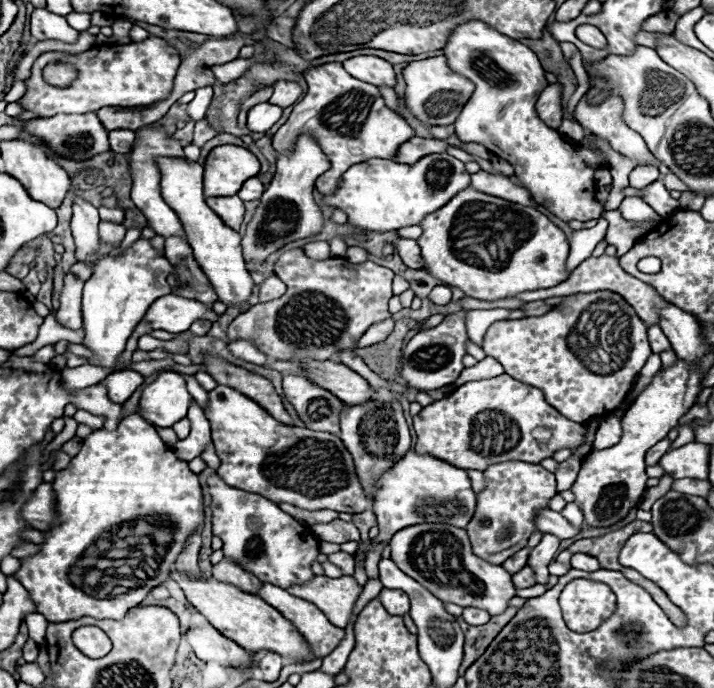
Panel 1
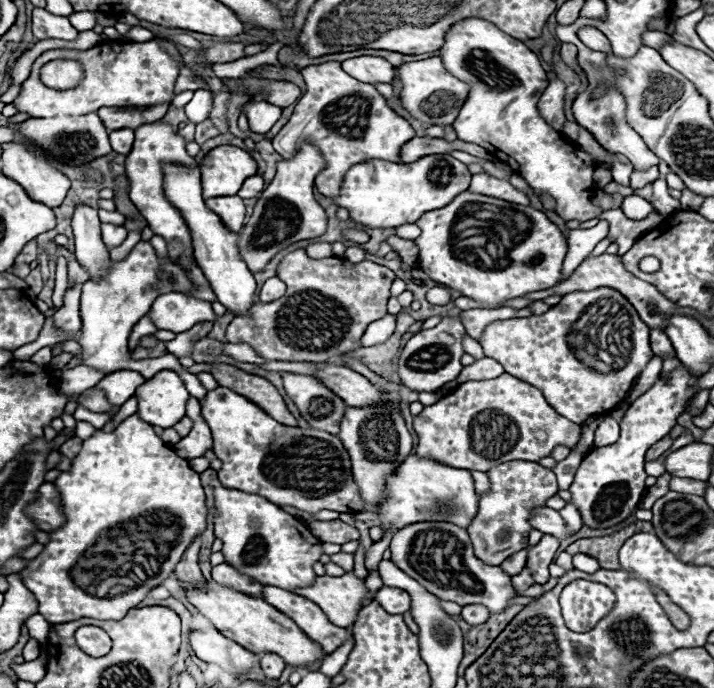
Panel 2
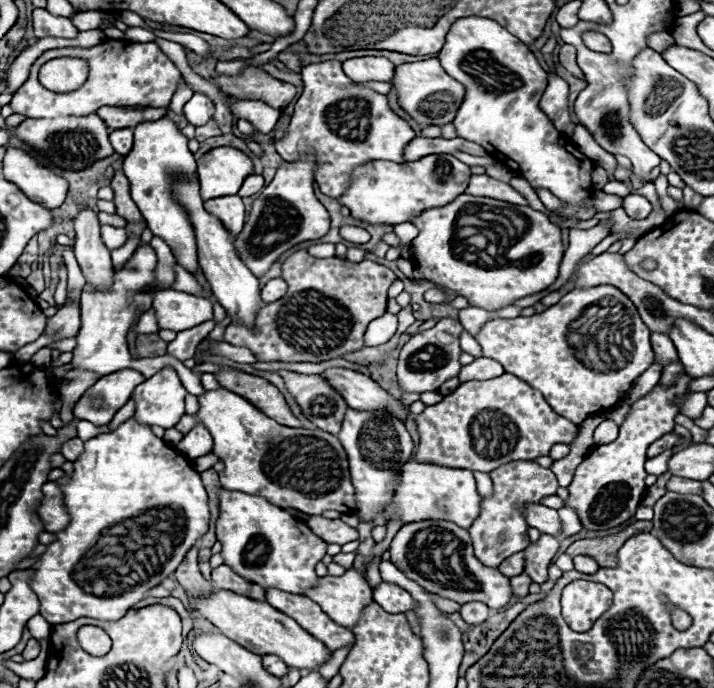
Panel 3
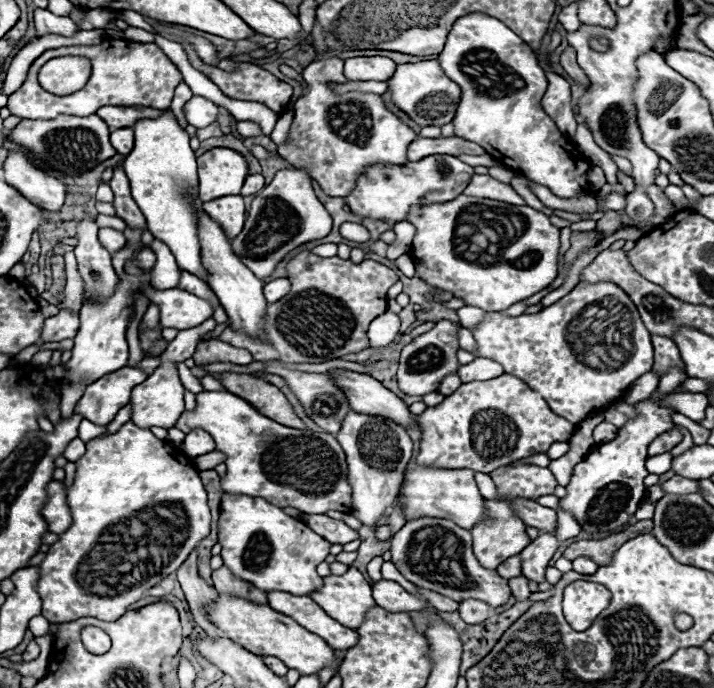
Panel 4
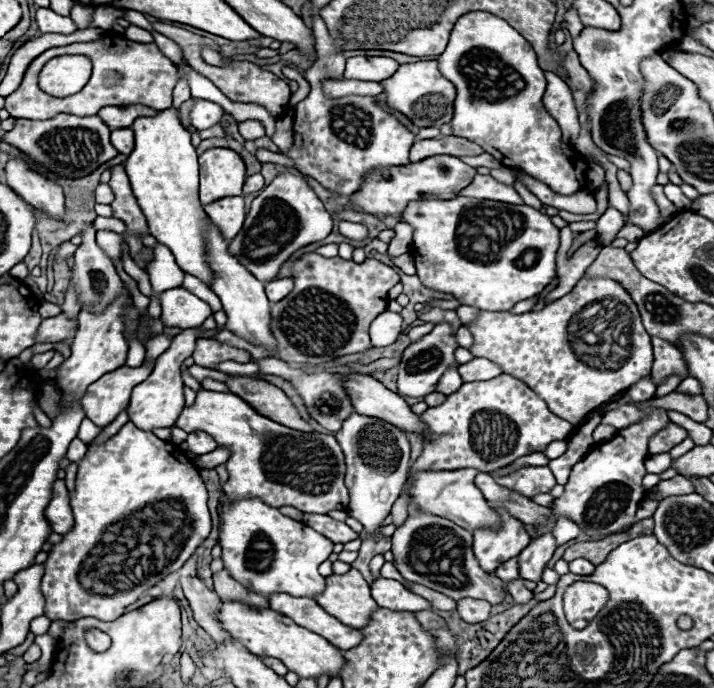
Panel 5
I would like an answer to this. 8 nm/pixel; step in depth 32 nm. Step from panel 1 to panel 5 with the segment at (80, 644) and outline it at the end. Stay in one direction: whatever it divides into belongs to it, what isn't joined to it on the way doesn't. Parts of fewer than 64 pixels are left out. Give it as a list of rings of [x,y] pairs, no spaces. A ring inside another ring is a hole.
[[[90,630],[86,634],[86,642],[88,642],[88,646],[92,650],[98,650],[98,652],[104,652],[106,646],[110,646],[110,638],[104,632],[100,632],[100,630]]]

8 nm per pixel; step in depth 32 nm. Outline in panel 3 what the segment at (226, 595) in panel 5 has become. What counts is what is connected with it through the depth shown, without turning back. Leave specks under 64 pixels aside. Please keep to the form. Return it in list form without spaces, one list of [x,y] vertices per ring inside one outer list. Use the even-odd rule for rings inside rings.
[[[226,564],[212,570],[212,582],[218,590],[230,590],[234,594],[240,594],[240,596],[246,596],[246,598],[252,598],[258,602],[266,602],[264,590],[260,586],[254,586],[246,578],[234,574]]]

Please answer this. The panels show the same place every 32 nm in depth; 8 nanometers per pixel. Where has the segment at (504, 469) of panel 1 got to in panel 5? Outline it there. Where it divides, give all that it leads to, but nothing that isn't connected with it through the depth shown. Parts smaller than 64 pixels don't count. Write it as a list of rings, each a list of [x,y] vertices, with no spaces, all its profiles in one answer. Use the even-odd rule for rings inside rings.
[[[528,466],[510,472],[504,478],[496,478],[502,486],[508,486],[514,492],[520,492],[524,496],[536,496],[542,492],[550,492],[554,486],[554,474],[548,466]],[[496,508],[502,516],[500,530],[476,530],[474,532],[474,556],[484,572],[496,570],[508,558],[514,558],[530,544],[530,536],[522,528],[522,522],[508,516],[506,510]]]

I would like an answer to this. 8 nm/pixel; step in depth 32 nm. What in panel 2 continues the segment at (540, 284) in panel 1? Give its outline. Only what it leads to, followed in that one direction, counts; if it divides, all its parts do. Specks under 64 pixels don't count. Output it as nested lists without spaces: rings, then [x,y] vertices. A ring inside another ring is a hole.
[[[462,192],[444,208],[424,212],[414,224],[422,230],[422,234],[414,240],[420,258],[418,268],[434,282],[454,288],[462,296],[472,298],[484,304],[486,308],[500,308],[500,304],[506,300],[550,288],[562,276],[560,270],[562,270],[562,260],[566,256],[564,236],[560,228],[548,220],[546,214],[534,210],[532,206],[512,208],[512,202],[504,202],[498,198],[480,196],[472,192]],[[498,222],[504,224],[506,228],[496,228]],[[482,238],[484,244],[480,244]]]

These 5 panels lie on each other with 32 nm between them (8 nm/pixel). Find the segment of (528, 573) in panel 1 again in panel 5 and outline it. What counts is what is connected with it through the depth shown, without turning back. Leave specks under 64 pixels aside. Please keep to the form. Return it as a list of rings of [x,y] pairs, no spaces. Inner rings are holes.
[[[522,578],[508,582],[508,592],[514,598],[514,604],[528,604],[532,600],[532,592],[522,584]]]

